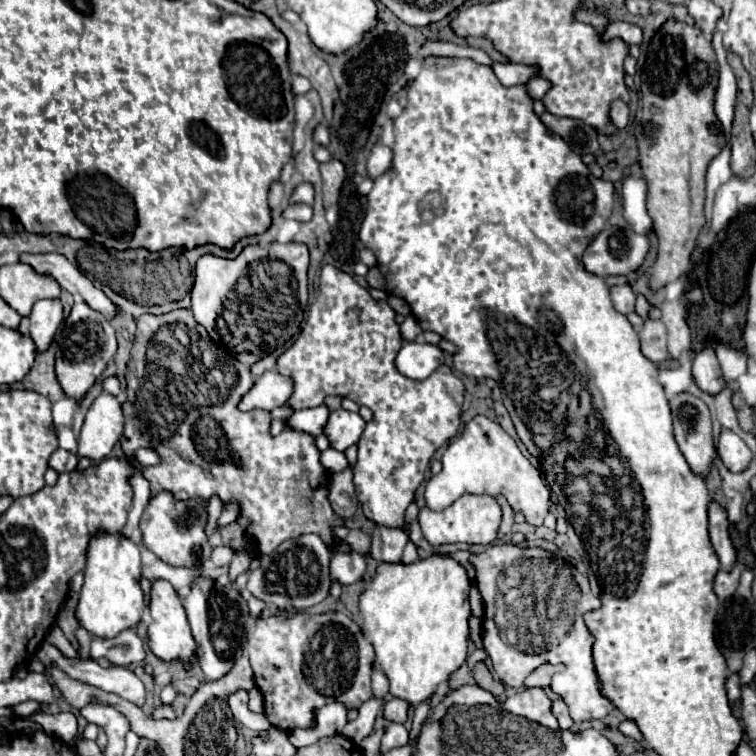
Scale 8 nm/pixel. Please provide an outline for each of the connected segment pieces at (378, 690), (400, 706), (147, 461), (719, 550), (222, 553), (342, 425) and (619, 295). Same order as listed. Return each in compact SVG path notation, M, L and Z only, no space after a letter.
M374 669L372 673L372 693L378 699L384 699L388 695L388 679L380 669Z
M396 697L388 699L384 703L384 717L394 723L404 723L408 717L408 703L402 699L396 699Z
M140 449L140 451L136 451L136 461L138 461L142 467L148 467L148 465L158 463L160 457L158 457L154 451L150 451L150 449Z
M710 503L708 507L708 519L710 519L710 539L714 545L714 551L720 559L722 571L730 571L736 563L736 551L728 535L728 517L726 511L718 503Z
M216 547L216 549L212 551L212 561L214 561L218 567L224 567L224 565L230 563L232 555L234 555L232 549L228 549L228 547Z
M344 409L332 411L328 417L328 423L324 427L324 433L330 439L330 445L338 451L346 451L350 445L358 443L362 431L364 431L364 419L358 413L350 413Z
M616 285L616 287L610 287L610 295L612 295L614 307L616 307L620 313L626 315L626 313L634 311L636 295L634 295L634 291L630 289L630 285Z

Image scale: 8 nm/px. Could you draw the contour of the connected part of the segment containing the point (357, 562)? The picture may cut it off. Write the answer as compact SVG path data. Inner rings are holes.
M336 553L330 561L330 579L338 581L340 585L352 585L362 579L366 571L366 561L360 553Z

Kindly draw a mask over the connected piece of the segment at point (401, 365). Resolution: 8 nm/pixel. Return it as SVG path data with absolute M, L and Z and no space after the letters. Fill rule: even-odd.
M408 341L396 355L396 369L410 379L426 379L444 363L444 353L438 345Z

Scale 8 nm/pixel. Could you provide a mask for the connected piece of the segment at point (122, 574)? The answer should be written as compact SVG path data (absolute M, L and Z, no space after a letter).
M98 533L92 537L88 547L88 561L84 569L84 585L76 605L76 619L92 637L112 639L126 629L134 629L144 613L144 593L140 589L140 551L138 547L122 537Z

